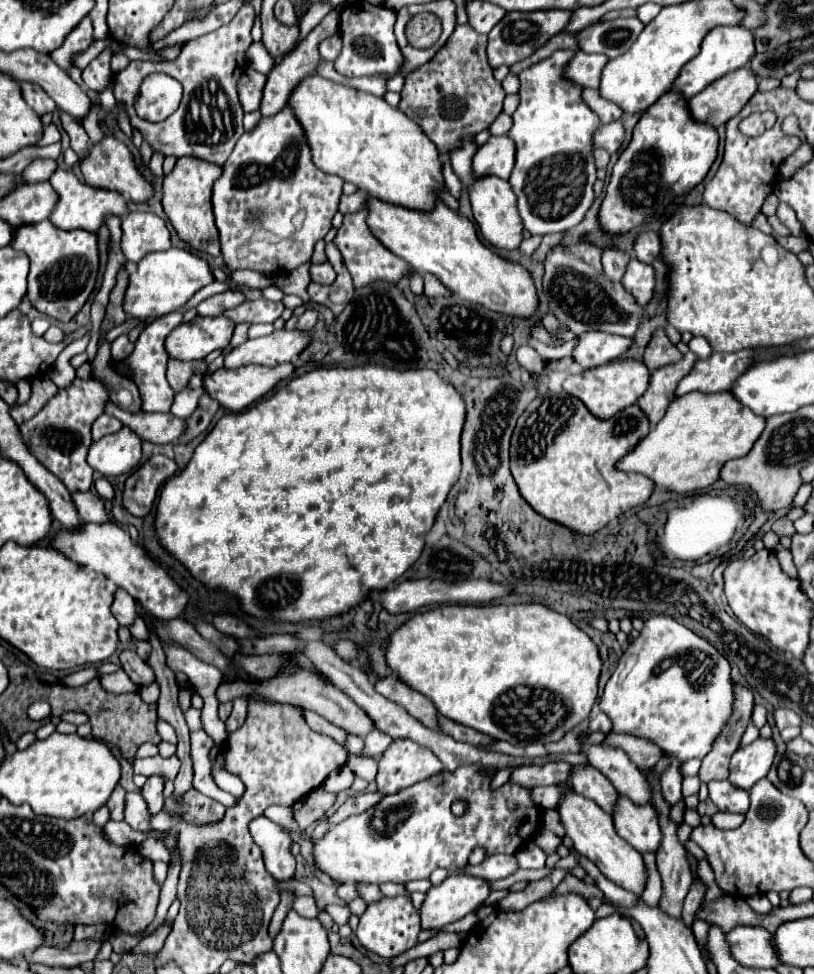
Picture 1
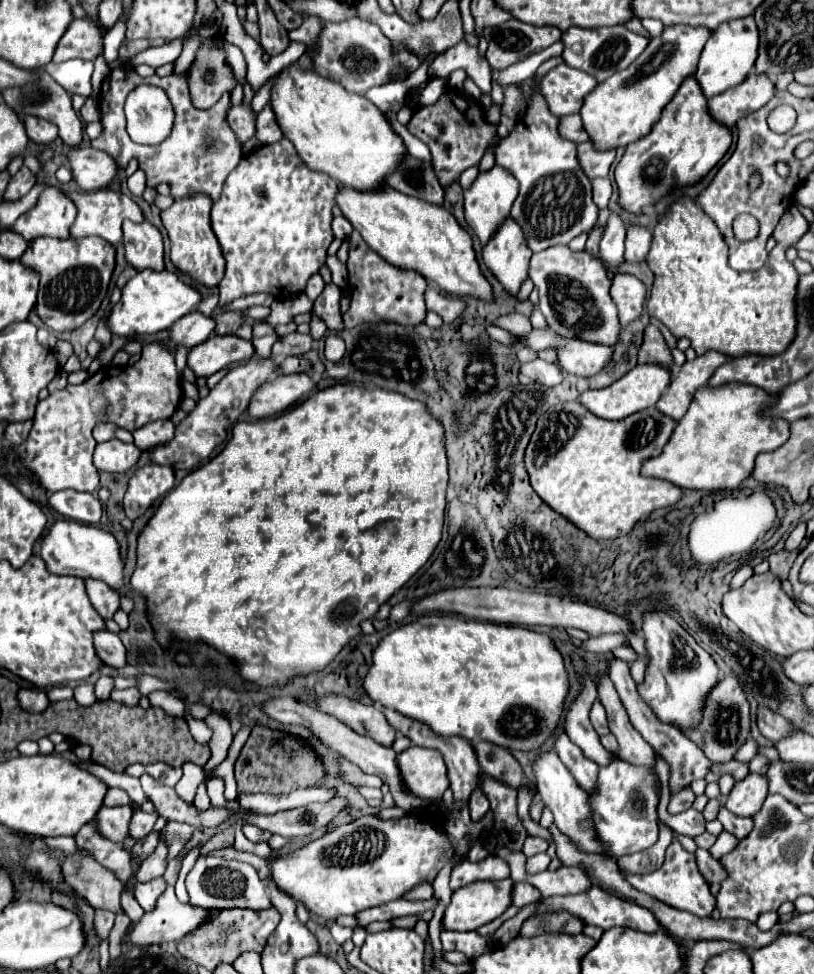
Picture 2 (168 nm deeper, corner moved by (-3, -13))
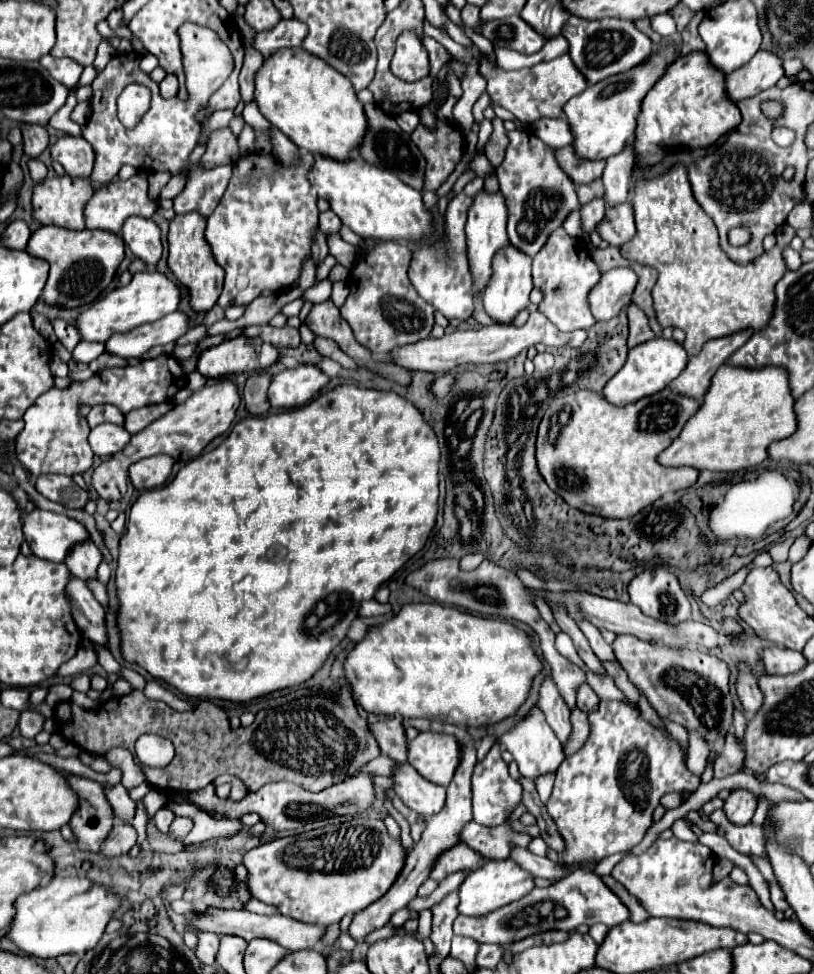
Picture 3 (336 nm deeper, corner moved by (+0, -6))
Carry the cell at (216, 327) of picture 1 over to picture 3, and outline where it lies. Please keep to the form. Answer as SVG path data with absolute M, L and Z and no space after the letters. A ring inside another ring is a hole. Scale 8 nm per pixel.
M235 337L223 341L199 355L197 371L207 379L221 379L231 373L251 373L271 367L279 359L279 351L261 341L249 337Z

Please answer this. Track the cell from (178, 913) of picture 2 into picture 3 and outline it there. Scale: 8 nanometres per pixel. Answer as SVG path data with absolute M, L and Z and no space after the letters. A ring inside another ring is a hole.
M213 907L205 909L205 913L193 921L193 927L197 931L213 931L219 935L239 935L245 941L251 941L255 937L265 937L293 953L303 951L303 949L317 949L319 941L325 935L325 929L327 929L323 925L309 925L309 923L301 923L301 921L295 921L295 919L289 919L283 915L257 915L257 913L243 911L243 909L225 911L225 909L213 909Z

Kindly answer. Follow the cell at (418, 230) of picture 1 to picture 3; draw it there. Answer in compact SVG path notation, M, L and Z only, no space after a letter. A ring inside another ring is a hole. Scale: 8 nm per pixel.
M359 155L353 157L353 161L329 161L329 157L315 157L309 181L317 195L329 201L341 223L363 239L419 241L431 231L431 213L423 207L421 193L393 177L393 173L369 165Z

